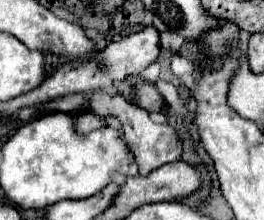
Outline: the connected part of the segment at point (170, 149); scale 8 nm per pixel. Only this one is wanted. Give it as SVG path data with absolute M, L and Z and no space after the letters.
M97 90L91 96L91 108L97 114L115 116L123 124L125 140L129 142L129 148L135 154L135 162L139 164L139 174L149 174L153 168L159 168L165 162L175 162L175 160L181 158L181 142L179 142L175 130L169 124L153 122L149 118L149 114L145 114L145 110L141 110L139 106L129 104L123 96L111 96L105 90Z

